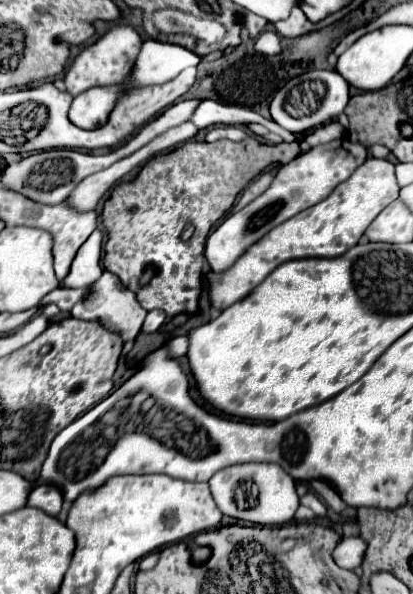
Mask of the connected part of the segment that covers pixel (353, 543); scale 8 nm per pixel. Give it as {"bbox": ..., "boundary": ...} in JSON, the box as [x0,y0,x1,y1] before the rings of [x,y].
{"bbox":[333,537,367,569],"boundary":[[[345,537],[333,551],[333,559],[343,569],[355,569],[361,565],[367,551],[367,541],[361,537]]]}

